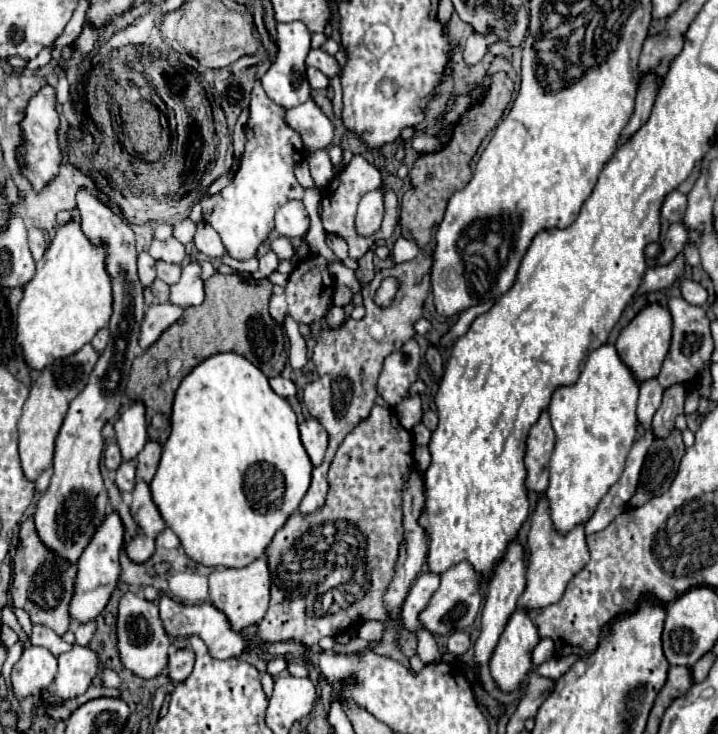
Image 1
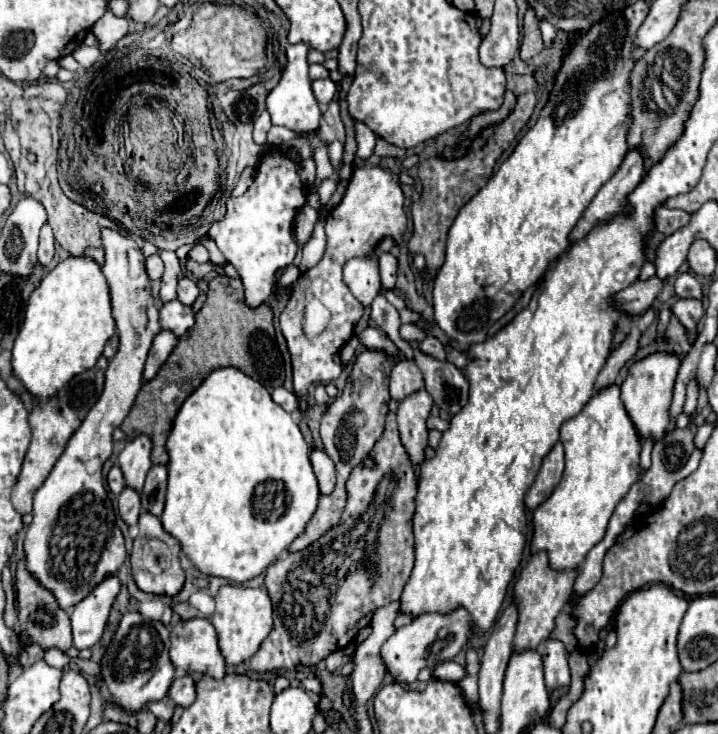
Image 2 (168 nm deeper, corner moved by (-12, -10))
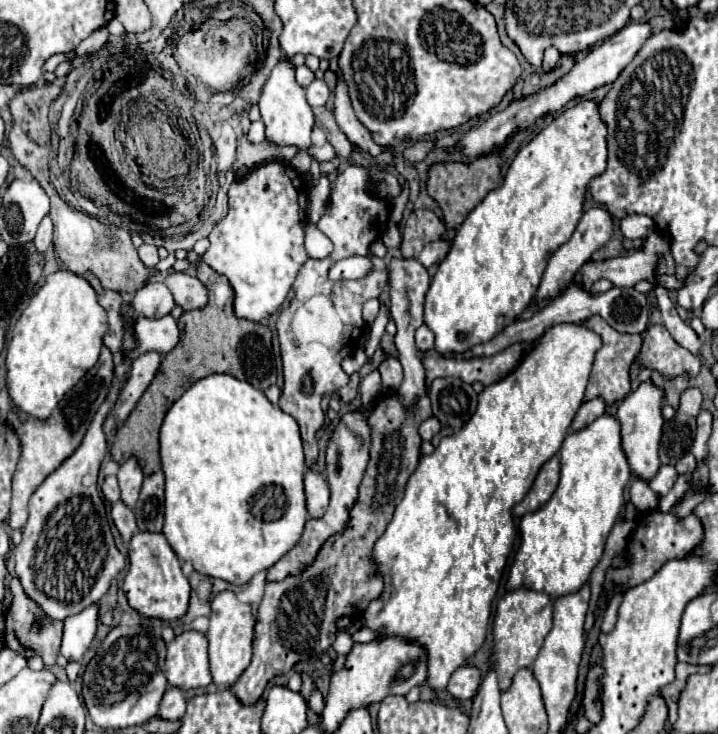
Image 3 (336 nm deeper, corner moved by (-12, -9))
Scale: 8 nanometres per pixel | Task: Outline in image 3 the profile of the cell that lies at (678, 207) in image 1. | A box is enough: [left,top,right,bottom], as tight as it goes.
[622,215,656,239]

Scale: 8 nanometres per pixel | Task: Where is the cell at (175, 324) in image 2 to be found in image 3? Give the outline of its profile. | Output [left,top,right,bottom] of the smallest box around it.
[128,313,180,359]

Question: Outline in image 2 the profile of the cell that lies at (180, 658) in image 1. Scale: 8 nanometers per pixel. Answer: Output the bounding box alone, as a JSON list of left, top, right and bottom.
[168,674,196,708]

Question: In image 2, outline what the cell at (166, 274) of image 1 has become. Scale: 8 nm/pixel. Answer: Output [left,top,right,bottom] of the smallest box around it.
[178,276,200,306]

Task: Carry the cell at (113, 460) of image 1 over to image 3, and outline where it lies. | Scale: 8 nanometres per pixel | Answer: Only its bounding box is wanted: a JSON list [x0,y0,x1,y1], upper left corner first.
[102,475,120,503]

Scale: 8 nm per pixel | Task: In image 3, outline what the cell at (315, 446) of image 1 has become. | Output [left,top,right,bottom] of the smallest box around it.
[304,469,330,517]

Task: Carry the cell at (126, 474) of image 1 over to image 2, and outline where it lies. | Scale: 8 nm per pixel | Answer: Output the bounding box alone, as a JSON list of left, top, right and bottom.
[118,488,140,526]

